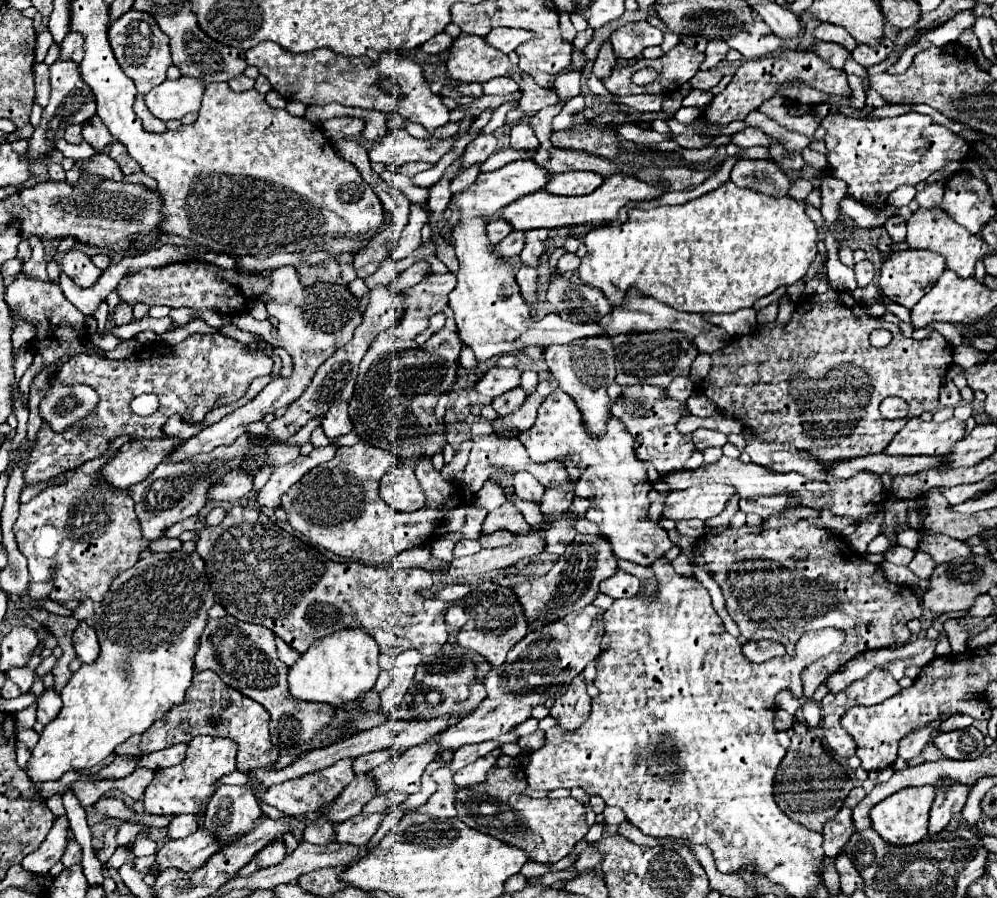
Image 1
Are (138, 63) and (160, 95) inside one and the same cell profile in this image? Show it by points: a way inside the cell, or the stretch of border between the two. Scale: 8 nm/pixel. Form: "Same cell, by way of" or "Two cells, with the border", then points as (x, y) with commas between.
Two cells, with the border (165, 123), (151, 114), (151, 111), (145, 104), (144, 95), (167, 79)

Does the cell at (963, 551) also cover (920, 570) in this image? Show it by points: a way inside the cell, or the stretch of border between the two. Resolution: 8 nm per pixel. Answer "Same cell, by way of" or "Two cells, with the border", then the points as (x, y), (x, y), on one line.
Two cells, with the border (918, 550), (922, 550), (923, 552), (927, 552), (927, 554), (930, 554), (931, 558), (935, 561), (936, 565)

